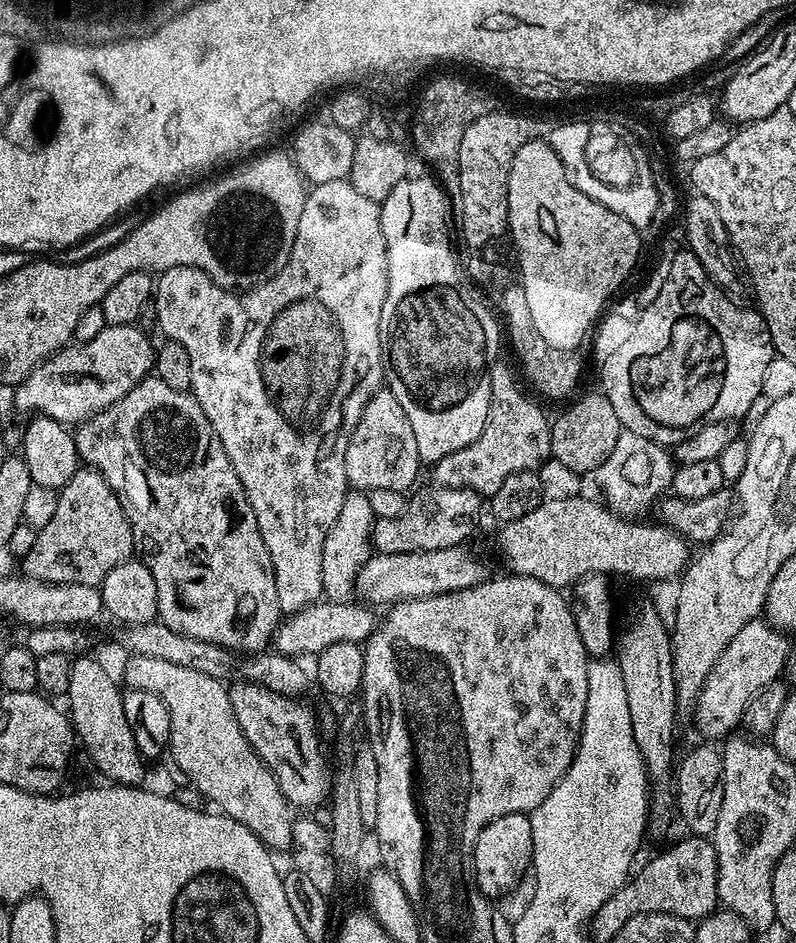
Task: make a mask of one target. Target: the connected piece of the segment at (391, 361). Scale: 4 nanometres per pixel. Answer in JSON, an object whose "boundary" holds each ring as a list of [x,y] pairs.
{"boundary":[[[428,174],[409,175],[398,182],[398,186],[394,186],[380,204],[388,271],[380,319],[384,380],[394,398],[398,398],[406,418],[410,418],[414,442],[418,445],[418,458],[424,466],[437,464],[446,458],[446,454],[454,454],[454,450],[470,446],[470,442],[482,434],[490,410],[490,369],[497,363],[500,340],[502,344],[502,328],[497,317],[488,313],[489,305],[483,299],[480,301],[472,297],[473,289],[466,283],[461,265],[460,268],[456,265],[456,256],[448,241],[448,212],[450,208],[443,187]]]}

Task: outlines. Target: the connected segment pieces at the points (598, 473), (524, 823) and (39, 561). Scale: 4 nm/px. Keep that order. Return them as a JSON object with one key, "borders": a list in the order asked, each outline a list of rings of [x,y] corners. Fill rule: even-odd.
{"borders":[[[[624,430],[610,458],[606,458],[606,462],[596,468],[594,479],[600,483],[605,496],[603,499],[611,511],[625,518],[640,518],[652,503],[653,507],[671,489],[673,471],[674,460],[665,445],[656,444],[650,438],[642,438],[642,434]]],[[[519,812],[506,814],[502,818],[494,818],[478,834],[476,845],[472,851],[470,872],[476,882],[476,888],[486,897],[504,896],[512,892],[520,884],[520,879],[529,875],[534,850],[534,834],[532,833],[531,815]]],[[[81,466],[76,469],[74,478],[59,489],[58,510],[54,518],[36,533],[34,547],[30,554],[22,558],[23,575],[33,580],[45,580],[48,584],[81,584],[82,586],[98,586],[110,574],[114,566],[133,559],[134,545],[132,542],[132,527],[122,510],[119,498],[114,494],[110,482],[95,468]]]]}

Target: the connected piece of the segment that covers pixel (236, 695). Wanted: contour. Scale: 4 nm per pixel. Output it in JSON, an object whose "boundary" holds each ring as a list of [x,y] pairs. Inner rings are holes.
{"boundary":[[[239,682],[228,688],[230,706],[242,734],[250,746],[260,755],[260,761],[274,774],[282,794],[289,804],[300,808],[312,808],[329,799],[333,773],[330,762],[320,749],[320,732],[316,729],[316,716],[300,704],[299,699],[279,696],[262,684]],[[300,807],[300,808],[299,808]]]}

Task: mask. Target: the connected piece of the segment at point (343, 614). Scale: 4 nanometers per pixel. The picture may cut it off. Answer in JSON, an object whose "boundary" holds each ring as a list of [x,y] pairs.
{"boundary":[[[317,602],[291,613],[276,630],[275,651],[293,658],[305,658],[304,656],[312,658],[326,646],[334,646],[334,642],[360,644],[367,640],[369,634],[376,628],[378,616],[372,613],[375,611],[371,607],[365,606],[363,603],[360,603],[361,605],[356,603]]]}

